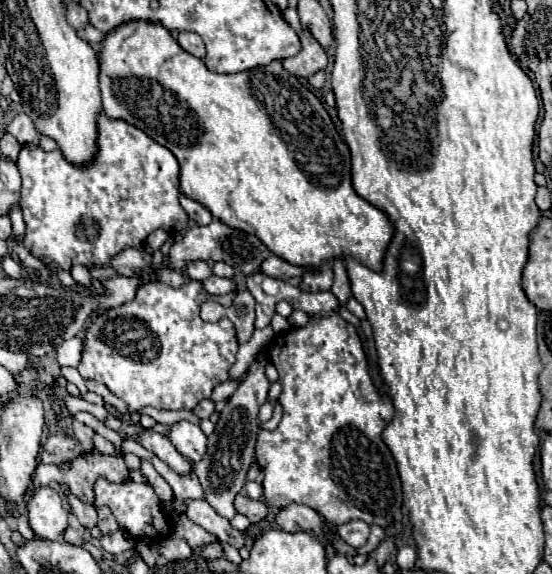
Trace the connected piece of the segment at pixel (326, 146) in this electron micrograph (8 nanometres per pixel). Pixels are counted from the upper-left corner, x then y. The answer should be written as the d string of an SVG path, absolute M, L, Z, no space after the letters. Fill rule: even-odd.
M127 22L115 28L105 36L103 50L101 50L101 72L99 72L99 84L101 84L101 96L103 96L103 110L109 114L109 118L125 118L129 124L145 130L155 142L163 144L169 148L175 158L179 160L181 166L181 192L189 194L189 198L197 198L197 202L205 202L209 206L209 212L225 222L227 226L233 226L237 230L245 230L249 234L255 234L265 242L265 246L279 258L283 258L289 264L303 266L307 270L317 270L321 262L325 260L345 260L347 256L353 256L357 262L365 264L367 268L381 272L383 268L383 258L385 250L393 238L393 224L387 218L387 214L373 204L369 204L365 198L361 198L353 184L351 184L351 154L349 146L337 132L331 116L319 102L319 98L307 90L293 74L289 74L279 60L269 62L267 66L257 66L253 70L237 72L237 74L217 74L207 70L201 58L191 56L185 52L173 38L171 34L161 26L161 24L151 24L151 22Z

